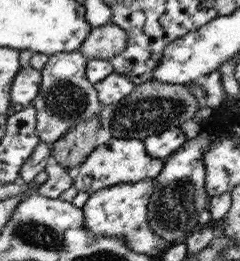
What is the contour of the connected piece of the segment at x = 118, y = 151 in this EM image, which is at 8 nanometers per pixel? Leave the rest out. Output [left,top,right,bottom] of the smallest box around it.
[73,138,166,195]

